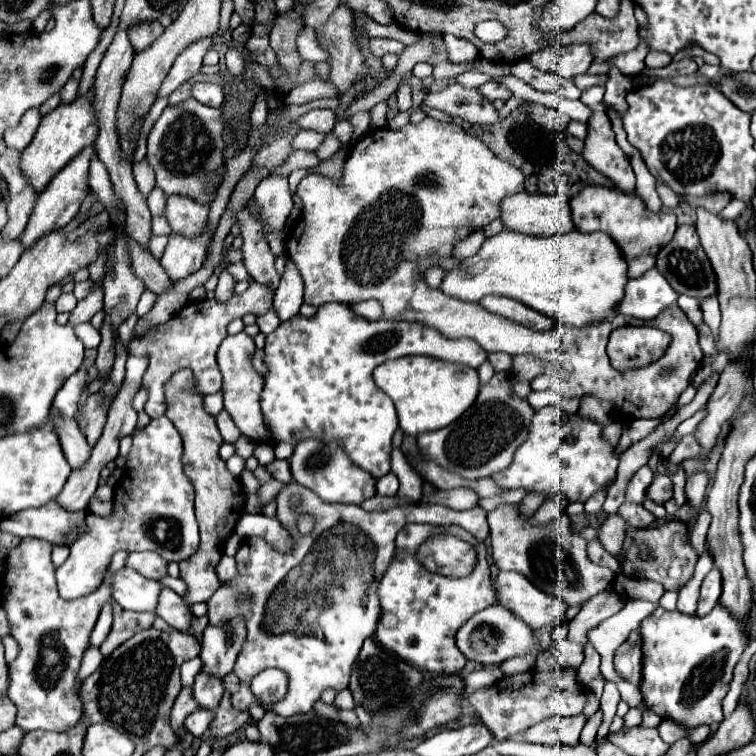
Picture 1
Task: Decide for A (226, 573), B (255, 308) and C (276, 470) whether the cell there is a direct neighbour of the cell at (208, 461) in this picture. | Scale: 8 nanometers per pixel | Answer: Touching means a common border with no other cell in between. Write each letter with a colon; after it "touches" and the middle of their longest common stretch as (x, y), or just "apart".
A: touches (216, 571)
B: touches (170, 378)
C: apart

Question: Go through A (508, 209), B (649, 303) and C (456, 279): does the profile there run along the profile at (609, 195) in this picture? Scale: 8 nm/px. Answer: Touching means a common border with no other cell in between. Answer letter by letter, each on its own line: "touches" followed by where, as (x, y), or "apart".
A: touches (571, 214)
B: touches (643, 274)
C: touches (615, 243)

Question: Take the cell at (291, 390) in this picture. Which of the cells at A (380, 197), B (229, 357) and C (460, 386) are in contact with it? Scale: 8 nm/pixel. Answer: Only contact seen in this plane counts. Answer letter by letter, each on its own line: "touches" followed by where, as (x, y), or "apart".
A: touches (438, 332)
B: touches (261, 411)
C: touches (411, 355)

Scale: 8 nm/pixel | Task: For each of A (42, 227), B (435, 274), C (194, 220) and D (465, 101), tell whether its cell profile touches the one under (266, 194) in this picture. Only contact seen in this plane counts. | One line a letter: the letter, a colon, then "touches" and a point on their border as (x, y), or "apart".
A: apart
B: apart
C: apart
D: apart

